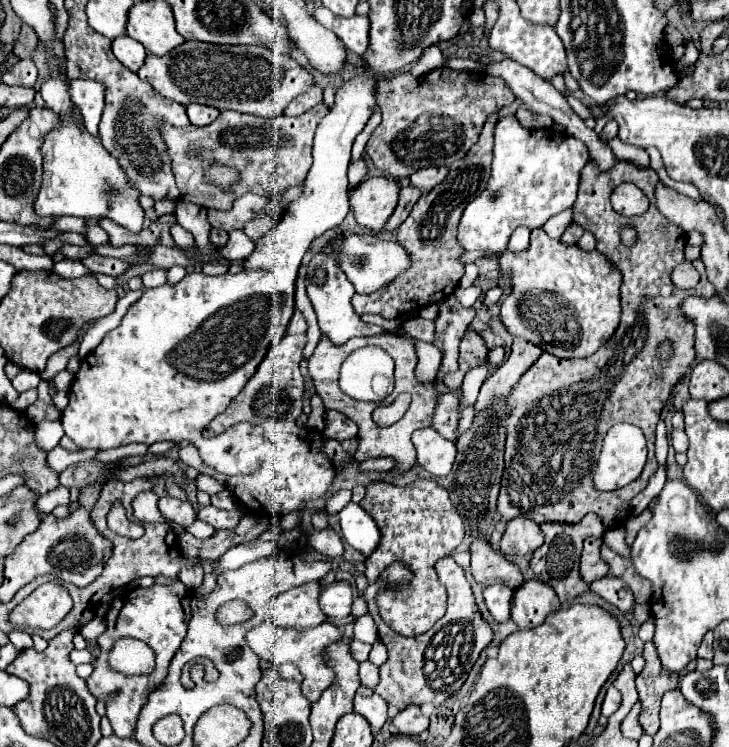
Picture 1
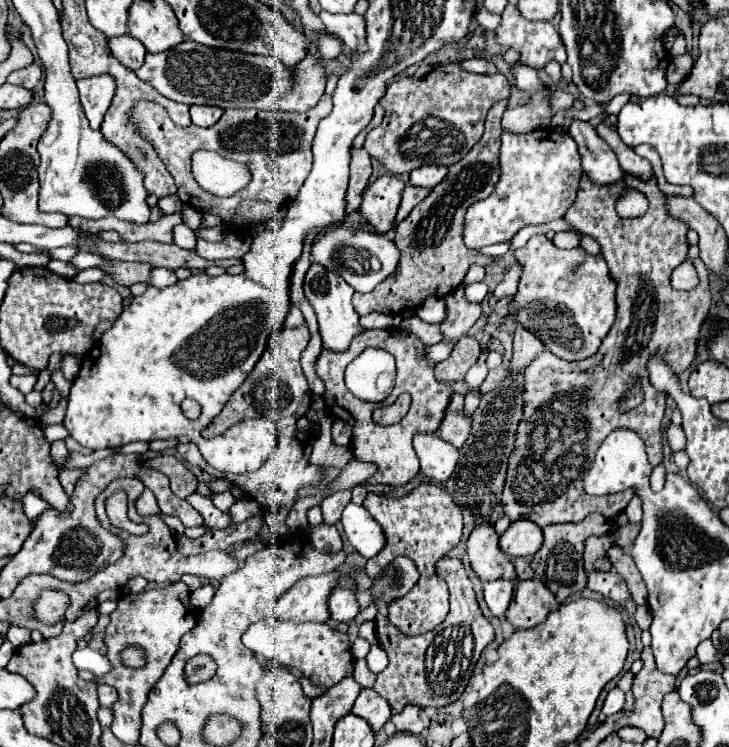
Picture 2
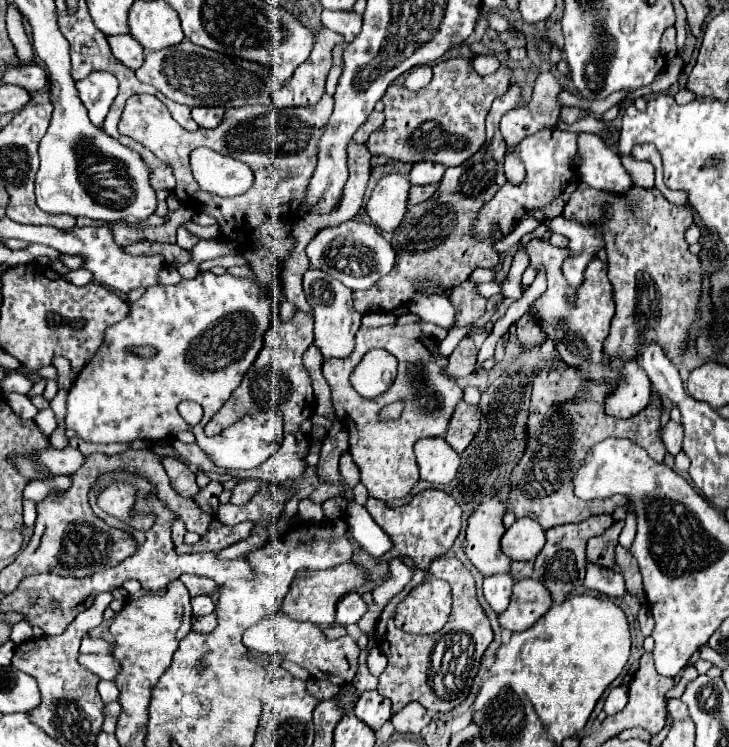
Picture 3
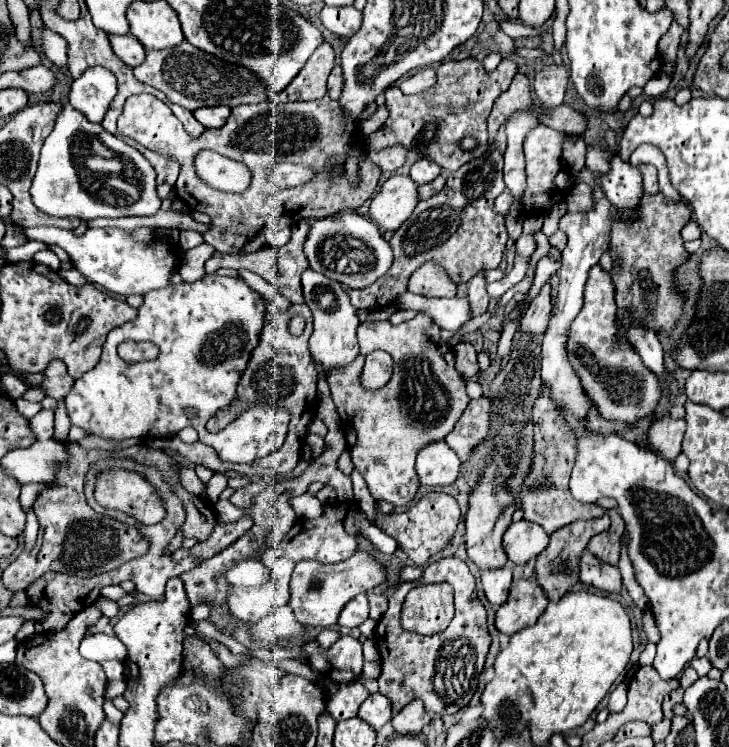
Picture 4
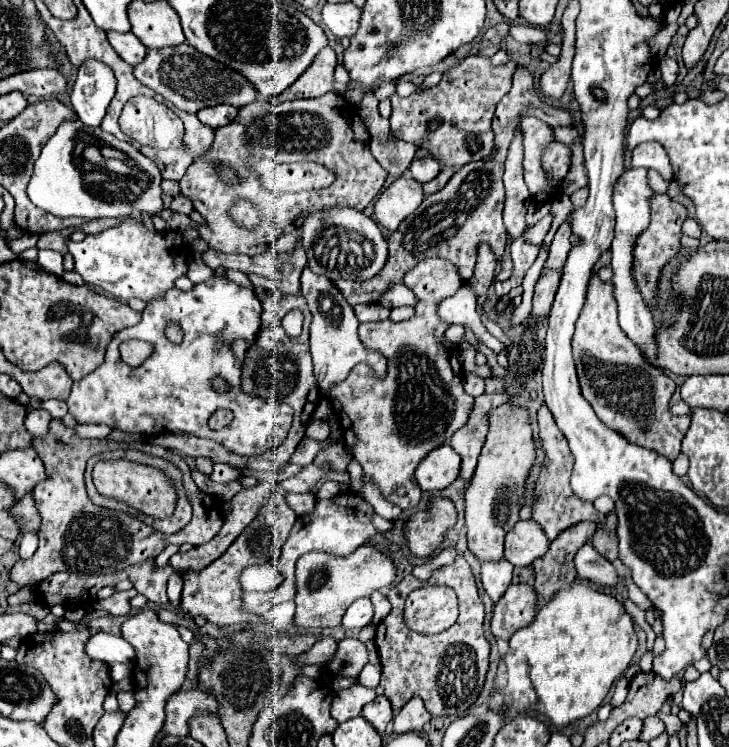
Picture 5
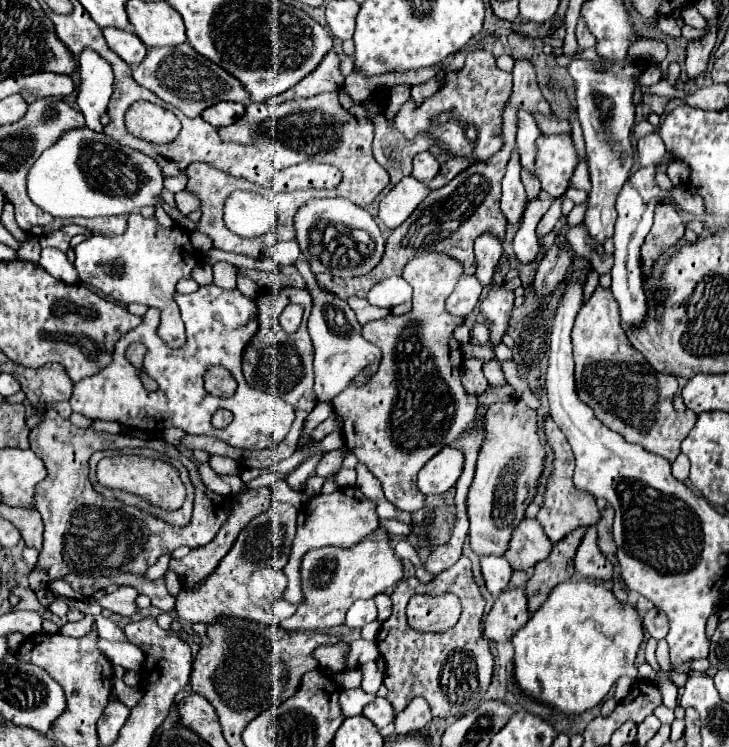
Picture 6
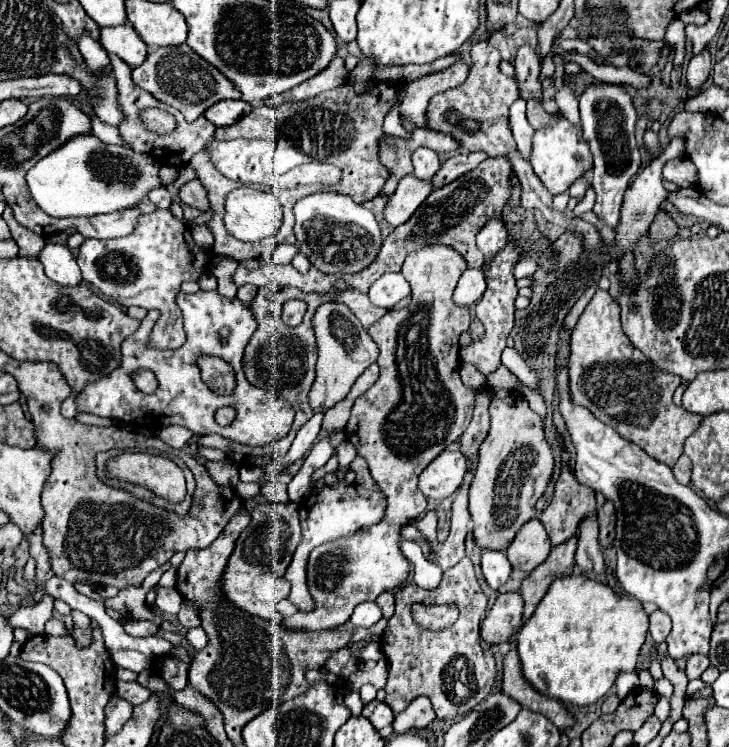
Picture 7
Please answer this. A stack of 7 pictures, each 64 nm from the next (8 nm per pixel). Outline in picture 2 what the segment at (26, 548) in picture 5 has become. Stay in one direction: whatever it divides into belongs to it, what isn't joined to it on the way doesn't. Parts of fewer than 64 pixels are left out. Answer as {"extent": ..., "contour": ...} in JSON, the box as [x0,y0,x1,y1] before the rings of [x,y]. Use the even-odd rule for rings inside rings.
{"extent":[24,494,50,520],"contour":[[[26,494],[24,496],[24,510],[26,510],[28,518],[36,520],[48,508],[50,508],[50,504],[46,500],[42,500],[40,496],[36,496],[36,494]]]}

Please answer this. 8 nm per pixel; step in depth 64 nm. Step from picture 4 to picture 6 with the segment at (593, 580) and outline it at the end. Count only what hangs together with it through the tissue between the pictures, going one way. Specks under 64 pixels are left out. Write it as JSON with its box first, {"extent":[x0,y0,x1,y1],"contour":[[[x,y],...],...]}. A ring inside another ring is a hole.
{"extent":[574,526,614,580],"contour":[[[590,526],[586,530],[586,536],[584,536],[584,540],[576,552],[574,566],[584,578],[612,580],[612,576],[614,576],[612,562],[596,546],[596,526]]]}

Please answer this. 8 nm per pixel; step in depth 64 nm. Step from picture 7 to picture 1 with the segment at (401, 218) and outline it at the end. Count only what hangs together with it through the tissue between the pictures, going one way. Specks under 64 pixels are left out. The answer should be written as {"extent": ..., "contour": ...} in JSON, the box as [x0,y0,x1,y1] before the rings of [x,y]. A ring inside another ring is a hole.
{"extent":[350,176,400,232],"contour":[[[374,176],[350,190],[350,208],[360,228],[380,232],[398,204],[400,186],[394,178]]]}

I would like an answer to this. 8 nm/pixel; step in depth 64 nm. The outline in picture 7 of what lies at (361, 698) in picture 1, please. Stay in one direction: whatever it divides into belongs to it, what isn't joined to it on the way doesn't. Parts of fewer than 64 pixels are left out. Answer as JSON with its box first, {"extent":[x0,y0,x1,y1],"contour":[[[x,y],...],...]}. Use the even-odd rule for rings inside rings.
{"extent":[362,700,394,730],"contour":[[[380,700],[368,702],[364,706],[364,710],[362,710],[362,716],[366,716],[376,730],[380,730],[380,728],[384,728],[384,726],[394,722],[394,712],[384,702],[380,702]]]}

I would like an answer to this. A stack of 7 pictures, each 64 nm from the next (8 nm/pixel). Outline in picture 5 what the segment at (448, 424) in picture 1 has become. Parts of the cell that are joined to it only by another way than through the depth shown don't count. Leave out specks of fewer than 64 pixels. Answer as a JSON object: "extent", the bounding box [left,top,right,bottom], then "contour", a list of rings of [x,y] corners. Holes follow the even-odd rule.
{"extent":[448,392,506,480],"contour":[[[498,392],[478,396],[474,400],[468,422],[462,428],[458,428],[458,432],[448,440],[450,446],[462,456],[460,476],[464,480],[470,480],[474,474],[476,460],[480,456],[480,450],[482,450],[486,434],[488,434],[488,416],[490,416],[492,408],[498,408],[502,402],[506,402],[506,396],[502,396]]]}

